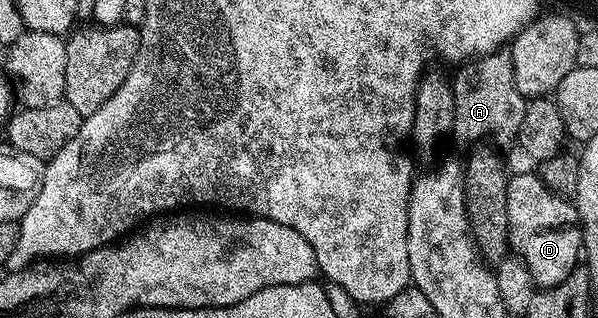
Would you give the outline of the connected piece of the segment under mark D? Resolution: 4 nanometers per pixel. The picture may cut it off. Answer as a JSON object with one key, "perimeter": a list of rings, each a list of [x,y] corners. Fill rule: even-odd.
{"perimeter":[[[537,172],[518,173],[506,183],[506,236],[509,248],[528,267],[535,286],[543,289],[556,287],[556,283],[564,283],[568,275],[579,268],[582,247],[582,223],[578,219],[578,211],[573,200],[552,192],[541,180]]]}

